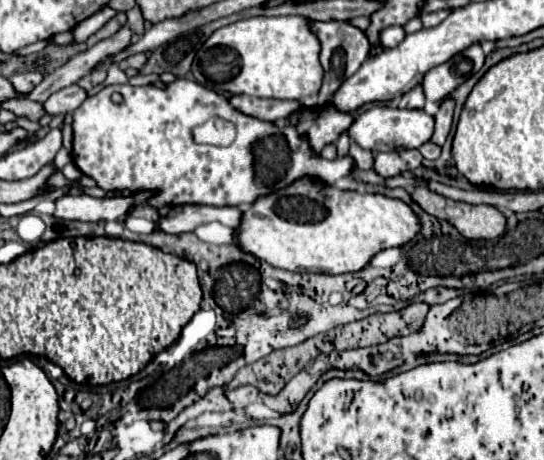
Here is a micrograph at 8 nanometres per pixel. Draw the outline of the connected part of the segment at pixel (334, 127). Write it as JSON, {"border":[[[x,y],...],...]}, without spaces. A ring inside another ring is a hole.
{"border":[[[327,107],[315,121],[313,125],[305,131],[305,137],[309,141],[309,147],[313,149],[315,155],[319,155],[319,151],[329,145],[335,143],[337,137],[353,123],[353,115],[349,113],[341,113],[335,107]]]}

